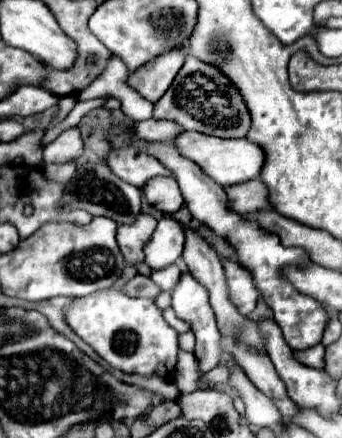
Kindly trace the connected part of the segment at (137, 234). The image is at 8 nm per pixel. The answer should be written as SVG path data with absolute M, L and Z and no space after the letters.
M141 212L129 226L117 226L117 244L129 264L143 260L143 246L151 238L157 220L151 214Z

